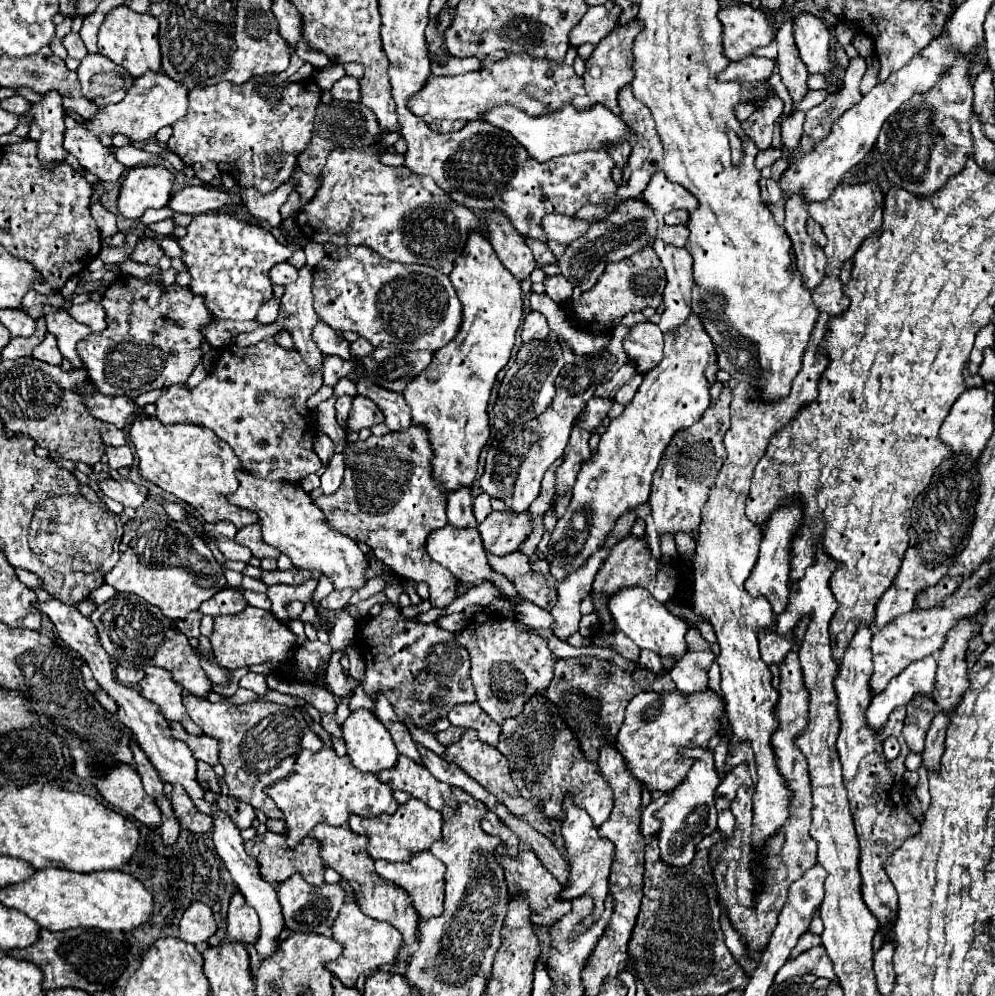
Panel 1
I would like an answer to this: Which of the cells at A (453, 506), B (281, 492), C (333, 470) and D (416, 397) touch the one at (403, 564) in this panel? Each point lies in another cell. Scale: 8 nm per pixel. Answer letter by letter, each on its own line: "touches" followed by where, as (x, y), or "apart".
A: touches (446, 508)
B: touches (330, 526)
C: touches (342, 479)
D: touches (433, 455)

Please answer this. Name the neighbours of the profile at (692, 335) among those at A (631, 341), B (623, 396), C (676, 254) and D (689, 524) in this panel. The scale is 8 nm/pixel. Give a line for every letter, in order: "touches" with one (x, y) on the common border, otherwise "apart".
A: touches (662, 355)
B: touches (636, 390)
C: touches (678, 326)
D: touches (666, 447)

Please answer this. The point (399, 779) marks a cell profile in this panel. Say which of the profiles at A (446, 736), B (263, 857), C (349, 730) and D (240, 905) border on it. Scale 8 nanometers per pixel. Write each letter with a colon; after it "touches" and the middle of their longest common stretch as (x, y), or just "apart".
A: apart
B: apart
C: touches (391, 766)
D: apart

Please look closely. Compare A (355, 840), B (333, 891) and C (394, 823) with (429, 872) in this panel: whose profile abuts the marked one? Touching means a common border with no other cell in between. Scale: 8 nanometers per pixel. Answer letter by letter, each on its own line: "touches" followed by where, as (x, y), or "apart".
A: touches (398, 886)
B: apart
C: touches (402, 861)

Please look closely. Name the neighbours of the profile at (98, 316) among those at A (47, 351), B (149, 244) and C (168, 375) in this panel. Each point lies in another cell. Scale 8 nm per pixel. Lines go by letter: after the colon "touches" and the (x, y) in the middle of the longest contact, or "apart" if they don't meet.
A: apart
B: apart
C: touches (105, 319)

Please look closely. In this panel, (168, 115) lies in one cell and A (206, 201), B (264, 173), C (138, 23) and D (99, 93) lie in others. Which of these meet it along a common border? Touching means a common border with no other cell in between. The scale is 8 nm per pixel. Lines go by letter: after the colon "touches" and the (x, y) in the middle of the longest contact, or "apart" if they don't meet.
A: apart
B: touches (187, 109)
C: touches (147, 70)
D: touches (124, 95)

